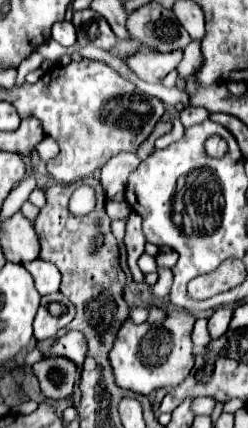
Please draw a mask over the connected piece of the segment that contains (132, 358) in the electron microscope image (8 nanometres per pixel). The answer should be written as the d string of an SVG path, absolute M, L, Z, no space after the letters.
M174 309L168 317L156 325L142 323L136 325L126 321L118 331L114 347L110 351L110 363L114 369L114 377L122 389L130 389L134 393L150 395L158 389L170 389L180 385L194 367L192 355L192 325L194 315L182 309Z

